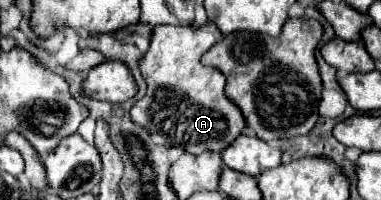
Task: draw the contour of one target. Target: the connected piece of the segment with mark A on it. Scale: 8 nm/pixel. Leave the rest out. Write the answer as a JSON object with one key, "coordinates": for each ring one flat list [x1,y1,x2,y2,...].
{"coordinates":[[212,22,202,26,200,30,192,30,190,26,154,26,150,36,150,48,148,52,138,60,140,72,148,84,146,96,140,98,132,110,130,118,146,128,154,138,158,138,164,146,180,146,186,154,202,154,202,152,222,152,236,140,236,136,242,134,246,122,242,112,236,104,232,104,224,96,226,76,210,66,200,64,200,56,218,40,222,40,222,34,214,28]]}

